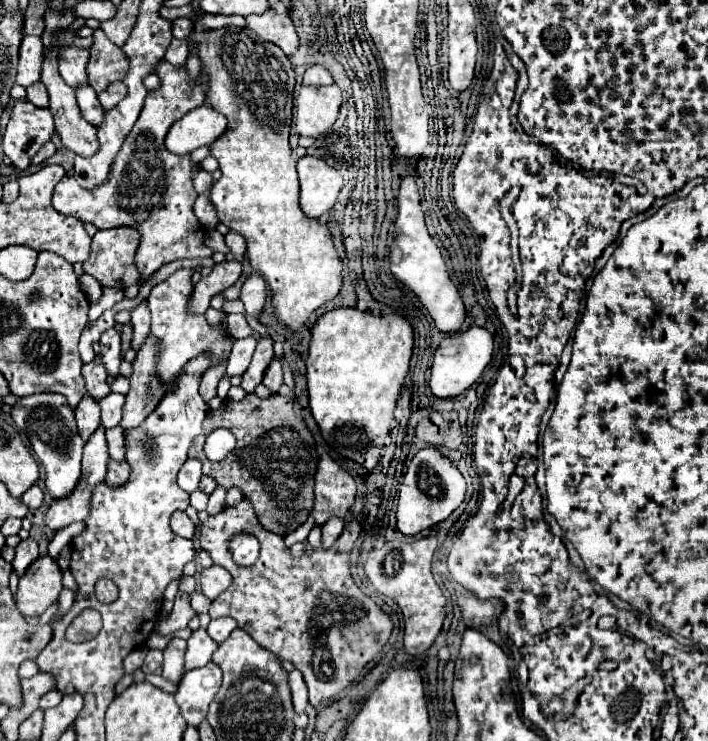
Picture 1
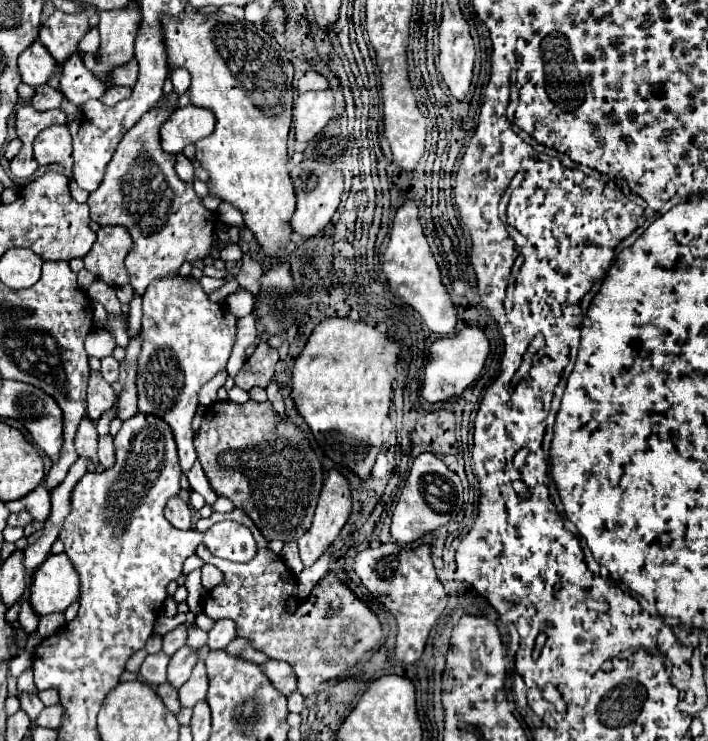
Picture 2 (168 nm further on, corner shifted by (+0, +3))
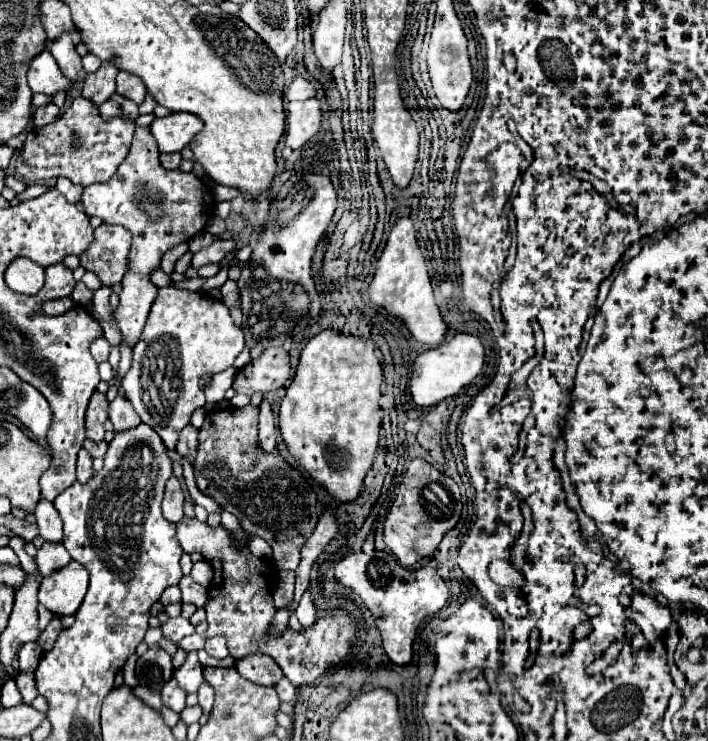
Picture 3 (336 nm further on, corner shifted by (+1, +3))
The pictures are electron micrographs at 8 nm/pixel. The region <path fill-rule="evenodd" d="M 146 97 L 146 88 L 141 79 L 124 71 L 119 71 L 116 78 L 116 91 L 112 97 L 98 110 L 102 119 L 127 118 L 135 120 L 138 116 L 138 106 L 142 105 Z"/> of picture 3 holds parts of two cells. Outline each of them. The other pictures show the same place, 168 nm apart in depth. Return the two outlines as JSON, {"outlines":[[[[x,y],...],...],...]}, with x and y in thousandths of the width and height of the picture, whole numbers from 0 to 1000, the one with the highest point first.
{"outlines":[[[[168,96],[164,105],[164,126],[192,142],[201,142],[206,131],[206,119],[202,116],[199,107],[175,96]]],[[[161,124],[153,136],[147,138],[145,142],[140,142],[138,148],[144,161],[148,162],[158,159],[191,162],[196,157],[195,143],[192,139],[184,138],[184,134],[178,134]]]]}

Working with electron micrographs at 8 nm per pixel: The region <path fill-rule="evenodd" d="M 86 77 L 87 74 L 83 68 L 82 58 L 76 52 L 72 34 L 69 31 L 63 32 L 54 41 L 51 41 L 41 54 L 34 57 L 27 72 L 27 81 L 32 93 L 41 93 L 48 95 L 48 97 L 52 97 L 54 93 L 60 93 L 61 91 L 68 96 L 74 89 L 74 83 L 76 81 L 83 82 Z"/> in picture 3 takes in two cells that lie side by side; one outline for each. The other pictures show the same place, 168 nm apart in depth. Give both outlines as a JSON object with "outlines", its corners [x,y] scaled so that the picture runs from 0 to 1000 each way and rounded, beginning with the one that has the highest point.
{"outlines":[[[[89,43],[68,59],[68,65],[82,85],[82,92],[90,101],[97,103],[99,108],[107,112],[121,107],[123,100],[117,92],[116,78],[107,70],[100,43]]],[[[68,63],[44,82],[38,97],[38,109],[47,127],[58,126],[68,131],[86,123],[96,130],[105,120],[103,108],[99,108],[97,103],[90,101],[82,92],[82,85]]]]}

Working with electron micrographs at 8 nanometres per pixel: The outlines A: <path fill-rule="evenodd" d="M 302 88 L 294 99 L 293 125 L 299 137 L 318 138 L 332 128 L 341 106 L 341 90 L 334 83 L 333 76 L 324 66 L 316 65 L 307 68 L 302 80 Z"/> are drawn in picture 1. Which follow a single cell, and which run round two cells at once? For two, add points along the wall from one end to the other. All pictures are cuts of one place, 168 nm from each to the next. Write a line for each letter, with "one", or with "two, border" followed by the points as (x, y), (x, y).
A: two, border (333, 83), (318, 85), (303, 85)

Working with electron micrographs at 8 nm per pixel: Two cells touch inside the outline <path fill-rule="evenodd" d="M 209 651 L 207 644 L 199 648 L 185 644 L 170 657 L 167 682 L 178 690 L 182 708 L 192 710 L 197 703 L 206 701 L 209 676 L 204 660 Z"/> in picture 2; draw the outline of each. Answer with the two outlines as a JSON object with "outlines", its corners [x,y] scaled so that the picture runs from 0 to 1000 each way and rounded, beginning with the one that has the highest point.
{"outlines":[[[[261,869],[260,873],[254,873],[254,876],[240,887],[236,920],[242,922],[250,931],[254,930],[256,924],[267,918],[267,912],[270,912],[277,895],[288,893],[295,879],[292,869],[281,874],[270,874],[266,873],[264,869]]],[[[280,893],[273,901],[267,918],[251,930],[256,954],[271,958],[278,949],[291,946],[294,928],[292,899],[290,899],[290,893]]]]}

